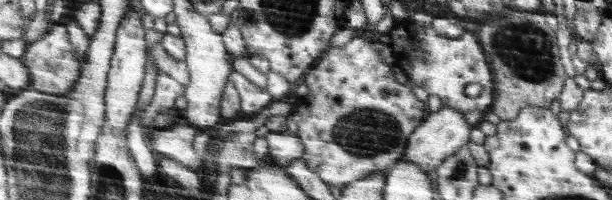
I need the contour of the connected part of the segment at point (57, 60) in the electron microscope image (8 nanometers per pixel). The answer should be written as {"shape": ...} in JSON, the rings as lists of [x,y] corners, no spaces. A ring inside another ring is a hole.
{"shape":[[[54,24],[48,33],[39,41],[27,44],[22,61],[32,73],[31,88],[60,95],[68,93],[80,75],[80,62],[76,57],[76,48],[68,39],[68,30],[64,25]]]}

